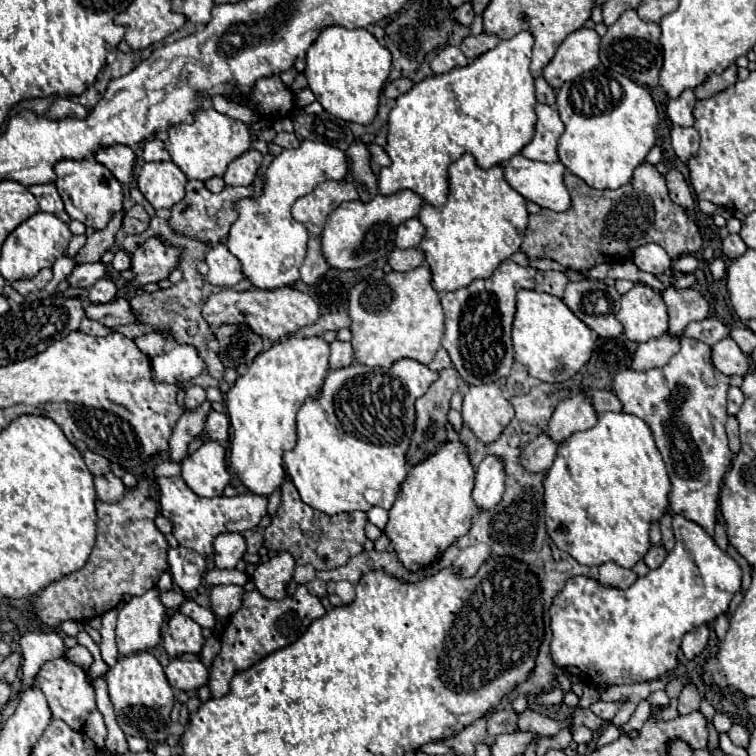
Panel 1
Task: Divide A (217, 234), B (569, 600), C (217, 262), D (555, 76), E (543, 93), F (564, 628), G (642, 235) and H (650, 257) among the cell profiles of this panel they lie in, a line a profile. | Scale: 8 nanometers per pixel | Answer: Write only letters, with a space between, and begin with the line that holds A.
A
B F
C
D
E
G
H

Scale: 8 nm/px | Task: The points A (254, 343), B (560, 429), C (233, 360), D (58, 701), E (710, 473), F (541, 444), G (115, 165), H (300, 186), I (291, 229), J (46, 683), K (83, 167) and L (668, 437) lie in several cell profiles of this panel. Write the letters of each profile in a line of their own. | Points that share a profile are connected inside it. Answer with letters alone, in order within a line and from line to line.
A C
B
D J
E L
F
G
H I
K

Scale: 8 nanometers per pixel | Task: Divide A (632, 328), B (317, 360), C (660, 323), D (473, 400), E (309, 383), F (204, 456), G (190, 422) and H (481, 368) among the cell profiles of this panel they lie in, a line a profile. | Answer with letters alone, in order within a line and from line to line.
A C
B E
D
F
G
H

